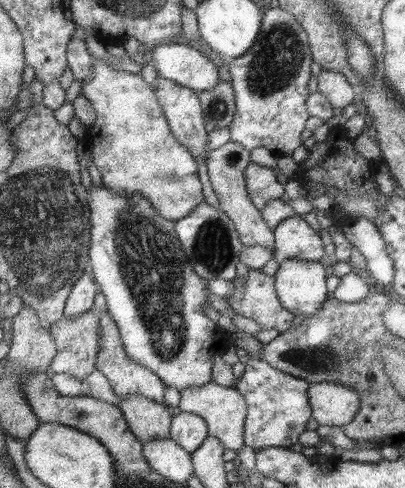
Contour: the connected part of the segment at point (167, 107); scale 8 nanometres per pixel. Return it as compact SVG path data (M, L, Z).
M156 77L155 93L158 104L167 116L170 132L193 157L203 155L207 145L207 133L203 129L203 117L197 92L174 82Z

